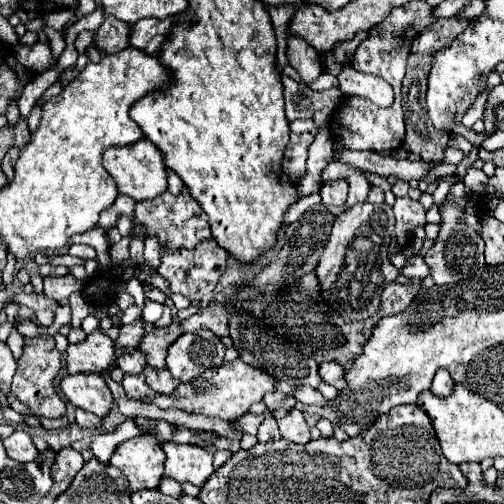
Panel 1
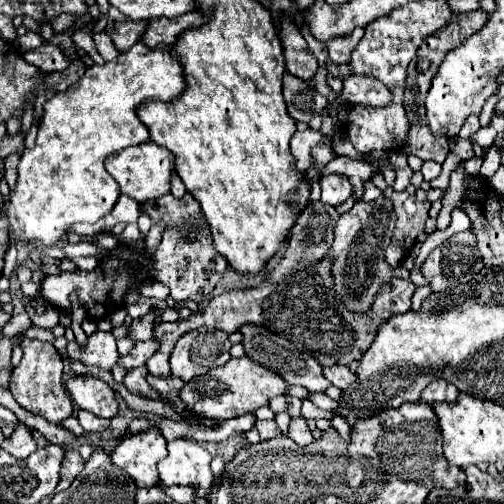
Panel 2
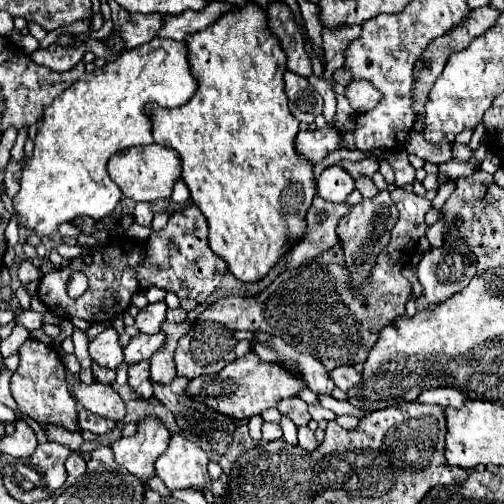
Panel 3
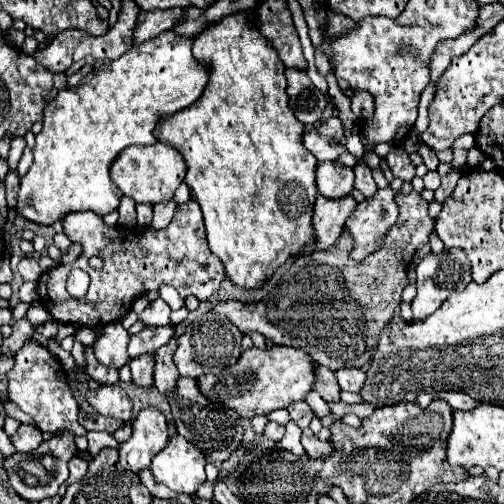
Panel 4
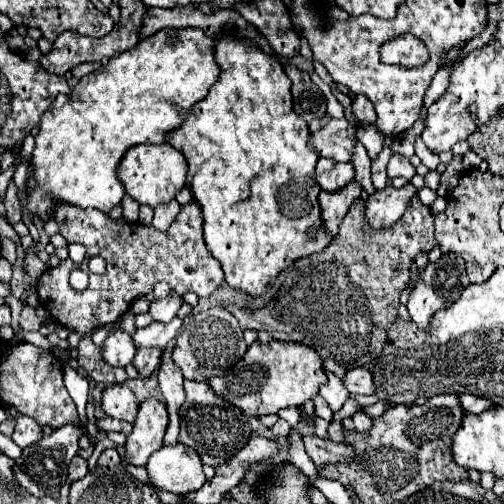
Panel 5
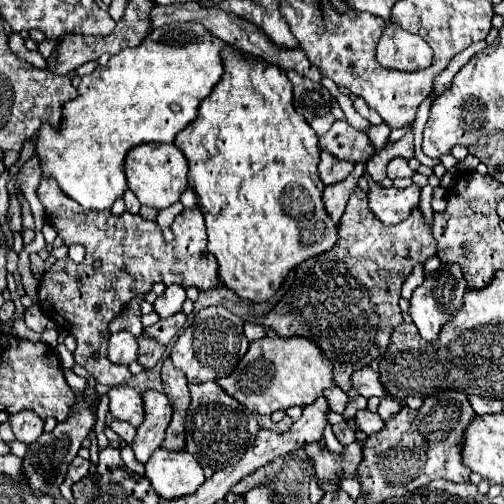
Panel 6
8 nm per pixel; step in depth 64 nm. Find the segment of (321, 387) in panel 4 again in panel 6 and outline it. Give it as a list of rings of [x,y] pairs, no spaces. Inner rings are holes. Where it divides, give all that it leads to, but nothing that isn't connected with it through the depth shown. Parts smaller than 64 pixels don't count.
[[[340,386],[328,388],[328,390],[324,392],[324,398],[328,400],[330,410],[332,410],[332,412],[338,412],[338,414],[344,410],[344,406],[346,406],[346,402],[348,402],[348,396],[344,394],[344,390],[342,390]]]

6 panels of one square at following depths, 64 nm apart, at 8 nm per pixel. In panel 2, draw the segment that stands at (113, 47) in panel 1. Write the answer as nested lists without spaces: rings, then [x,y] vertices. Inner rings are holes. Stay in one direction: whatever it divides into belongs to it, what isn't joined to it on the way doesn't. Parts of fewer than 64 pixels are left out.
[[[110,8],[106,34],[110,36],[110,40],[112,40],[112,44],[116,46],[118,52],[124,52],[124,50],[132,48],[140,40],[144,30],[146,30],[146,22],[144,20],[133,21],[124,18],[116,8]]]

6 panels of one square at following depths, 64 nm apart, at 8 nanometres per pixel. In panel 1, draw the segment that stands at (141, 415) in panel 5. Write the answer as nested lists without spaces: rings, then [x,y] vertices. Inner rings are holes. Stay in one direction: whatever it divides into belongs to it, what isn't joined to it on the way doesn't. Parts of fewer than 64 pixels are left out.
[[[150,434],[120,444],[108,464],[120,468],[130,482],[130,490],[138,492],[146,488],[158,488],[164,474],[164,458],[166,456],[160,440]]]

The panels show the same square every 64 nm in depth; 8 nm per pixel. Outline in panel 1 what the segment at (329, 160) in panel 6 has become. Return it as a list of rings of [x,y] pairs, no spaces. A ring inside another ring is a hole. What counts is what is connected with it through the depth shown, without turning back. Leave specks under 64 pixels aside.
[[[336,180],[336,182],[324,184],[320,190],[320,198],[326,206],[342,206],[346,202],[346,194],[348,194],[346,180]]]

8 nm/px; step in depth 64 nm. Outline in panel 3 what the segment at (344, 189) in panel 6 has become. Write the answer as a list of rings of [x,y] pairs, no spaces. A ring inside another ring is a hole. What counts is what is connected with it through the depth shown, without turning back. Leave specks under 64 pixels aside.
[[[316,196],[312,206],[306,212],[306,224],[308,224],[306,232],[292,246],[292,250],[286,258],[284,270],[298,268],[300,264],[306,264],[308,260],[330,250],[332,246],[336,246],[338,244],[336,226],[348,210],[350,210],[348,204],[332,204],[332,202],[320,200],[320,196]]]

